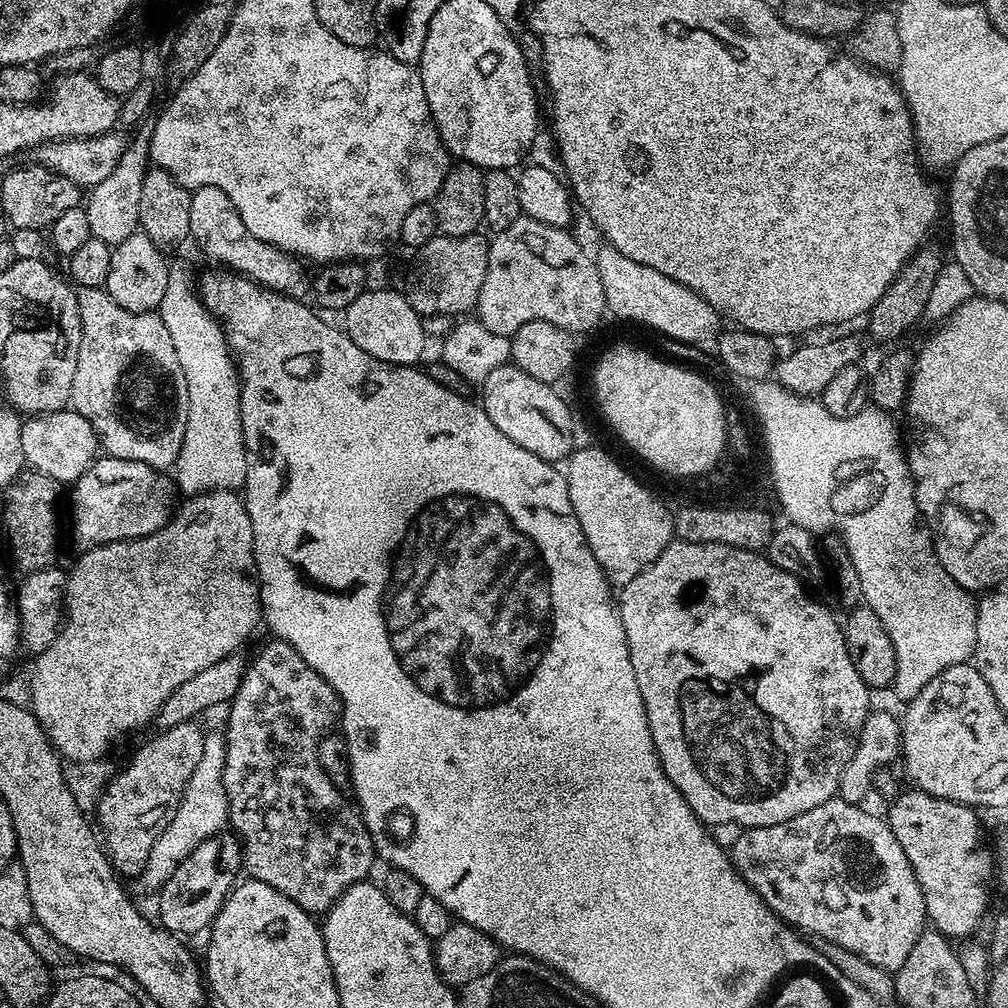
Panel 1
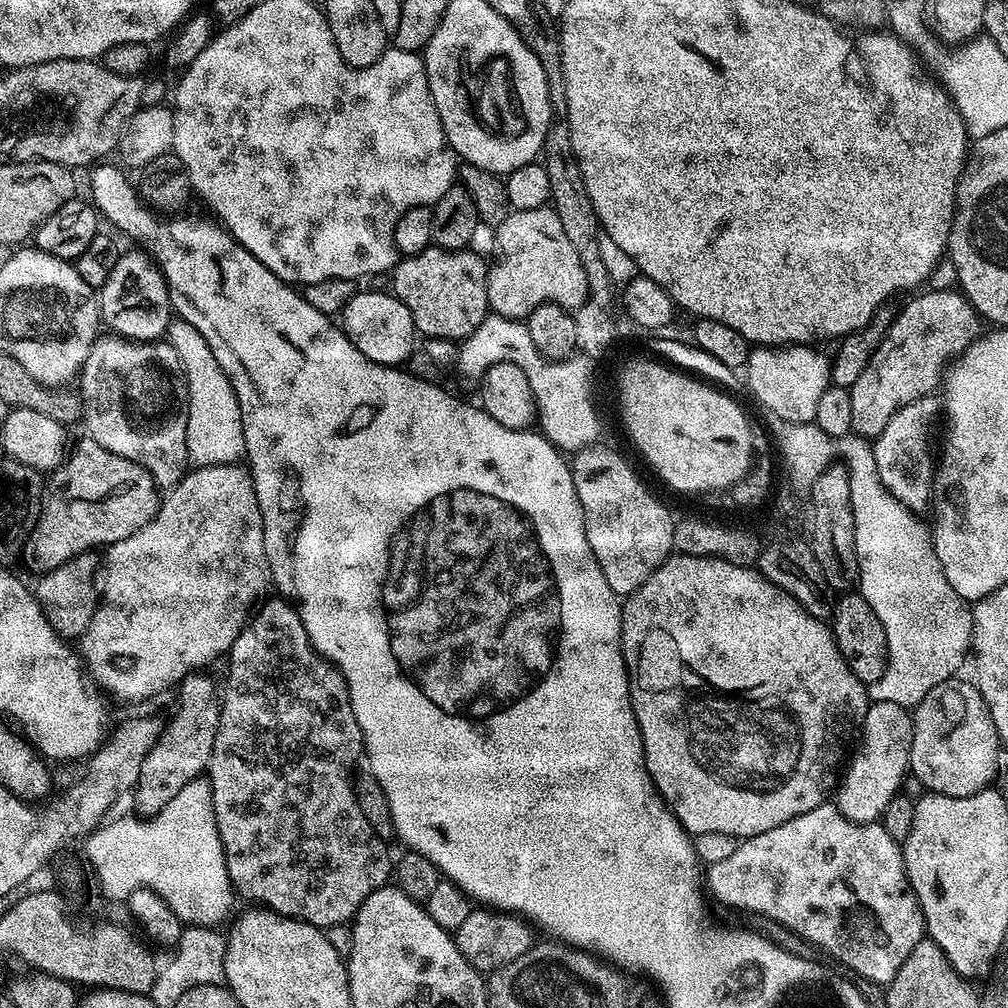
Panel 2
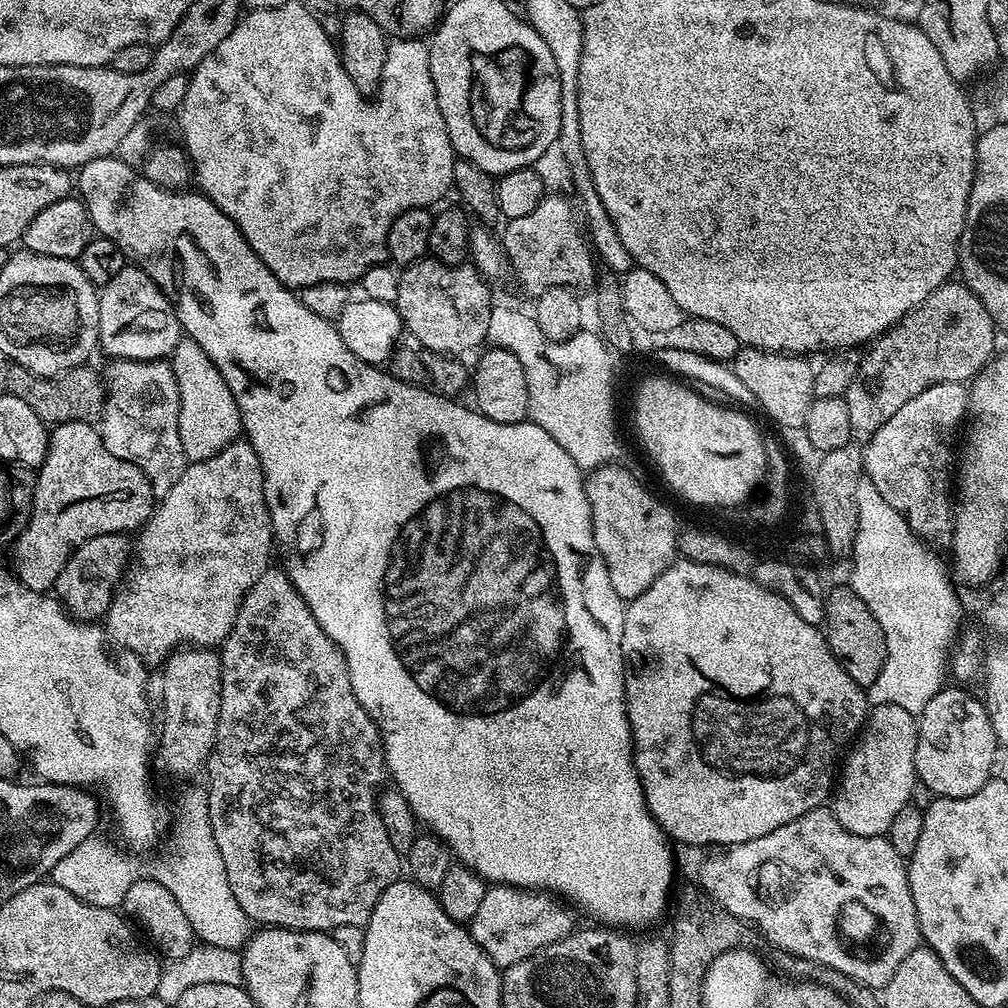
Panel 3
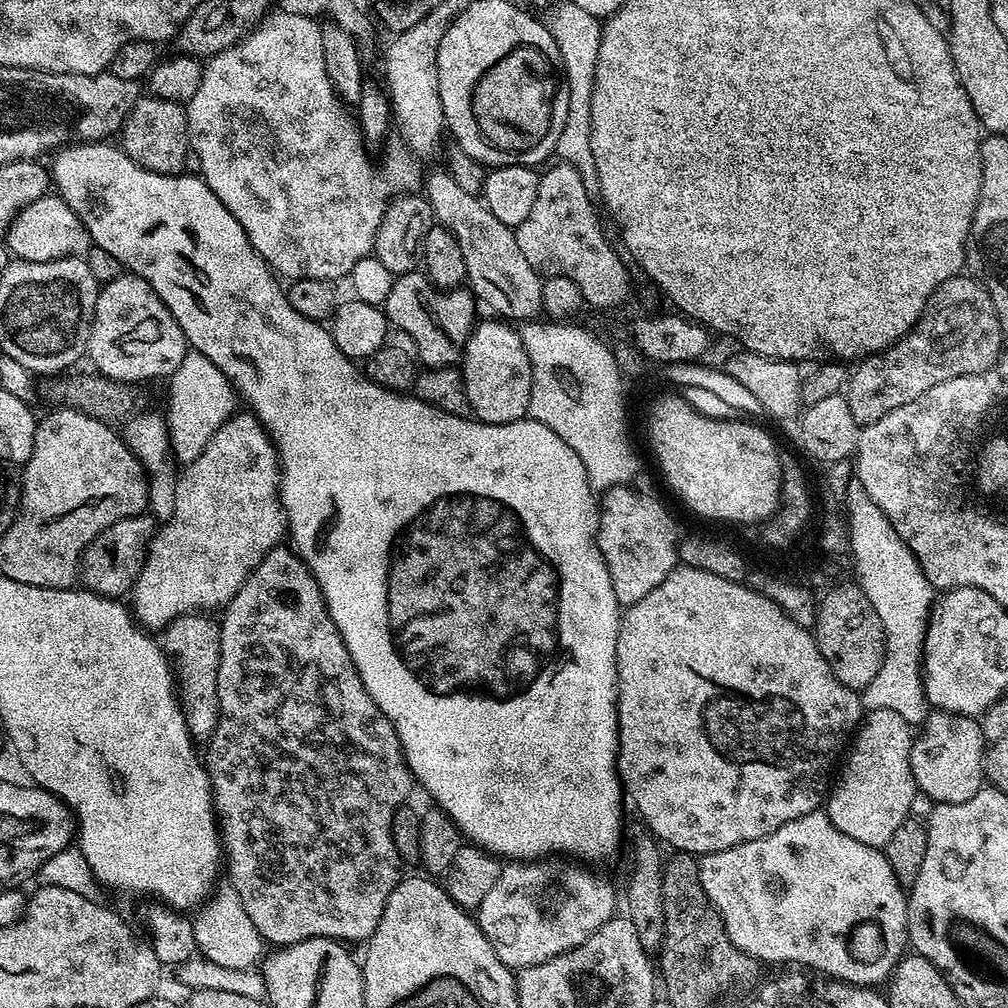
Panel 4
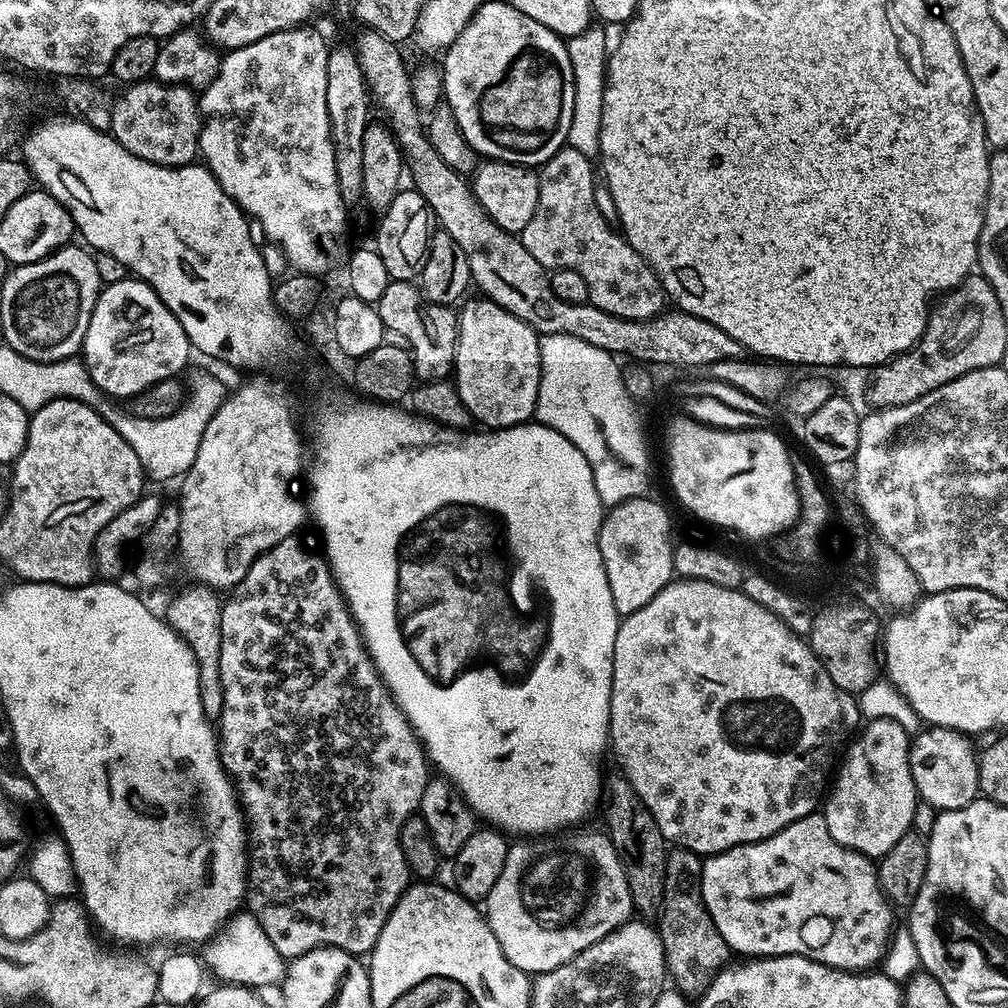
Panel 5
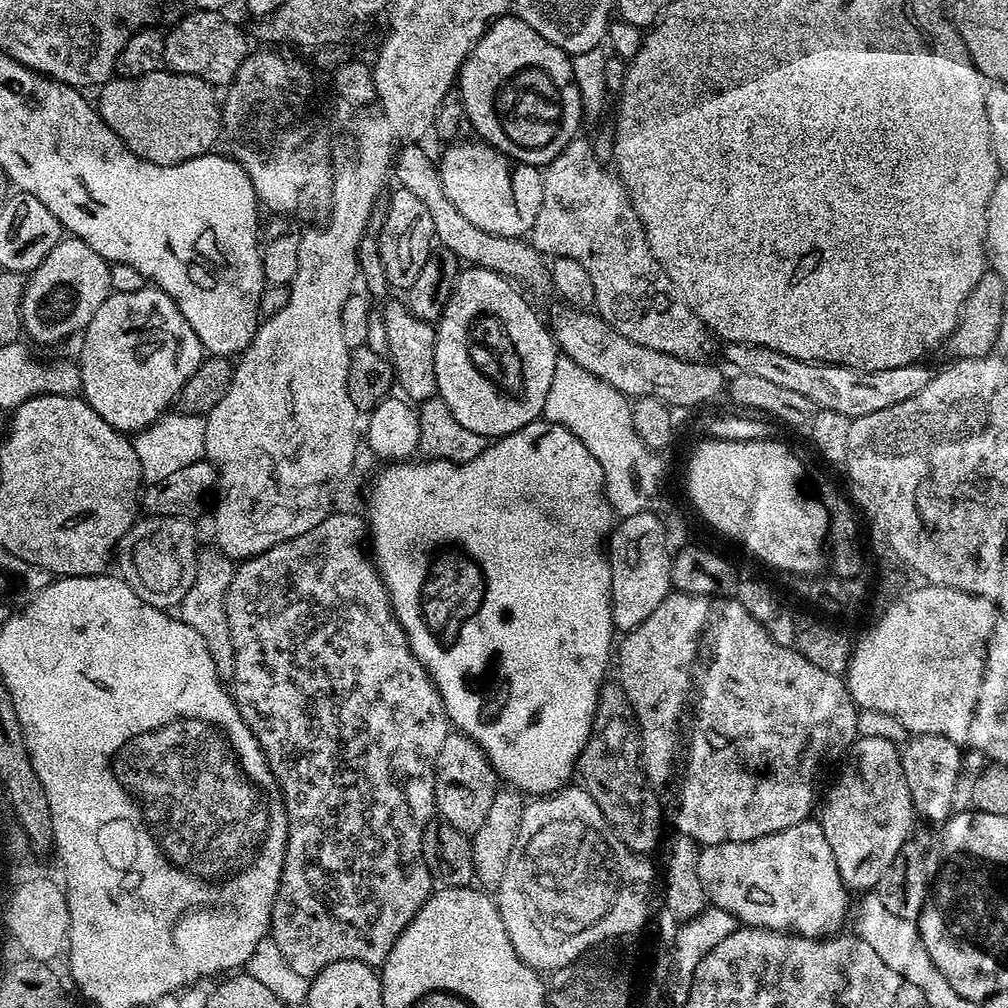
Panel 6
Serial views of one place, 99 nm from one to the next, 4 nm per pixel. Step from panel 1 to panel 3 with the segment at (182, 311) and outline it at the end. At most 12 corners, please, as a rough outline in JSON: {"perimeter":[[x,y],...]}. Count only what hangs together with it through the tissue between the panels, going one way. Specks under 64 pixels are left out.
{"perimeter":[[198,342],[176,343],[185,461],[241,435],[240,407]]}

